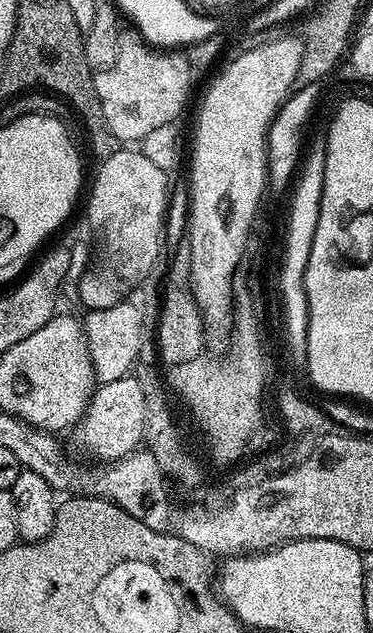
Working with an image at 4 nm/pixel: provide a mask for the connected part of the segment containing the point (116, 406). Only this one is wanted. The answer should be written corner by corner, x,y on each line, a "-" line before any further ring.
128,375
116,381
102,382
92,392
87,410
79,418
78,426
74,430
75,437
89,456
99,460
96,462
119,461
144,444
146,411
147,398
135,376

